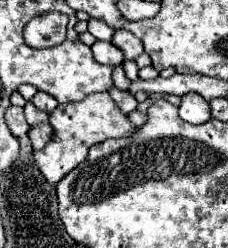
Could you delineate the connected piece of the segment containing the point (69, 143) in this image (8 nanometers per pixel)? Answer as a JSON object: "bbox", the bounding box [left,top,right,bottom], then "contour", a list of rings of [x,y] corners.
{"bbox":[34,92,138,186],"contour":[[[108,92],[86,96],[80,102],[58,104],[58,108],[50,114],[50,126],[54,128],[54,134],[42,150],[34,152],[34,160],[40,166],[44,178],[52,186],[56,186],[70,170],[74,170],[80,162],[84,162],[88,150],[94,144],[104,142],[108,138],[128,138],[138,130],[130,122],[130,118],[120,112],[120,108],[116,106],[116,102],[110,98]]]}

